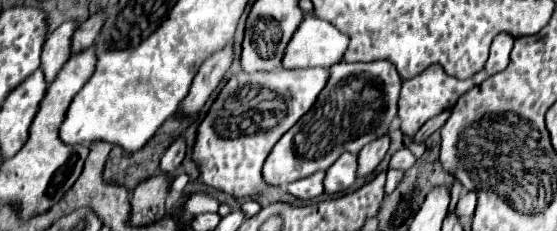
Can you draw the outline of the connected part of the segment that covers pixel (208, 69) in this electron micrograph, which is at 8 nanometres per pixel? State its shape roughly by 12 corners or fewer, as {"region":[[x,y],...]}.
{"region":[[232,43],[208,57],[182,113],[198,113],[234,61]]}

